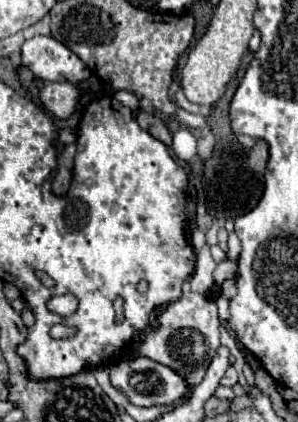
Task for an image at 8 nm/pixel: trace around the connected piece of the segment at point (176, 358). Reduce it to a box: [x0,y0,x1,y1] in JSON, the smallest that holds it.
[140,288,220,390]

